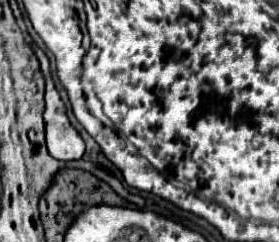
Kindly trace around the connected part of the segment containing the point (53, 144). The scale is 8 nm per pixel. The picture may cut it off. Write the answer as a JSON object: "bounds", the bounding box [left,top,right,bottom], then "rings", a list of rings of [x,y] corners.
{"bounds":[45,74,85,160],"rings":[[[49,74],[45,102],[45,134],[49,154],[57,160],[79,160],[85,154],[85,142],[79,132],[69,124],[65,104],[61,102],[59,92]]]}

